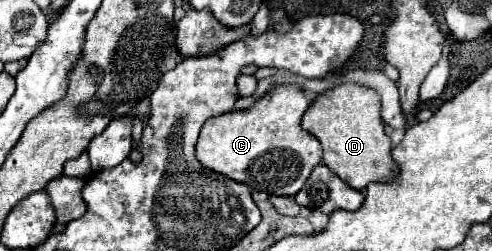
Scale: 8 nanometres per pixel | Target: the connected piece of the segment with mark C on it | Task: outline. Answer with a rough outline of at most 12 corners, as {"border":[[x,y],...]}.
{"border":[[278,84],[206,120],[196,158],[274,196],[322,162],[310,104]]}

